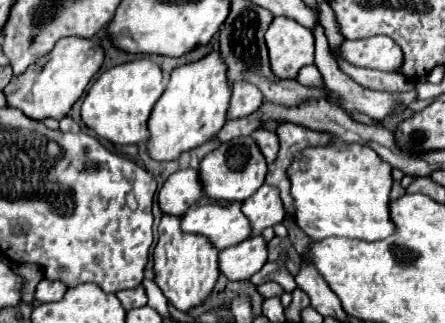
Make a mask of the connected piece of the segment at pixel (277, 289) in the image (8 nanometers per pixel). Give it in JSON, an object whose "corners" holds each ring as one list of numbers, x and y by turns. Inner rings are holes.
{"corners":[[268,281,268,283,262,283,262,285,258,285,258,291,260,291,260,295,262,297,280,297,282,293,284,293,284,289,278,285,278,283,274,283,274,281]]}

